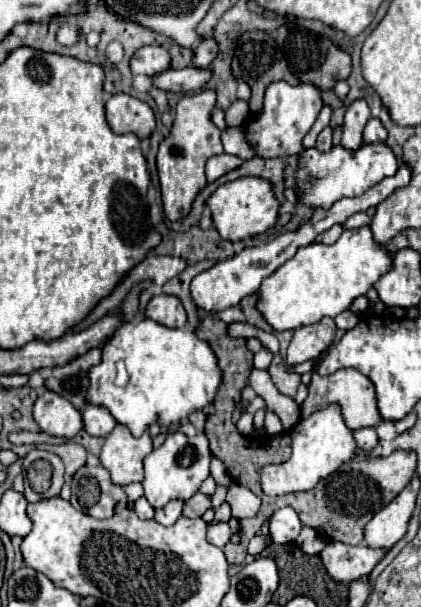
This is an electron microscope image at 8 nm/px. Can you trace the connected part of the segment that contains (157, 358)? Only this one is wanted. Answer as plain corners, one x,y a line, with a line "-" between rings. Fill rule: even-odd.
144,318
140,322
124,322
116,328
112,338
102,346
102,362
90,368
88,378
90,378
90,388
86,392
86,402
108,408
110,414
116,418
116,422
126,426
132,432
132,436
142,436
142,432
152,422
158,422
162,428
168,428
172,422
184,420
194,410
210,406
216,396
216,388
220,384
220,368
212,348
204,340
200,340
194,334
194,330
166,328
150,318
-
118,360
126,362
126,370
130,374
130,382
124,388
118,388
114,384

